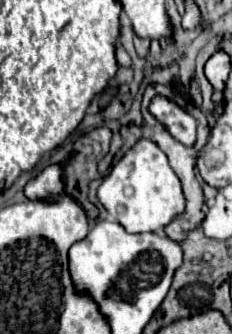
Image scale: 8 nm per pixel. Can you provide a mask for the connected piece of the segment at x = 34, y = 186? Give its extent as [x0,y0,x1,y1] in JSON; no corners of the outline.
[24,164,64,200]

